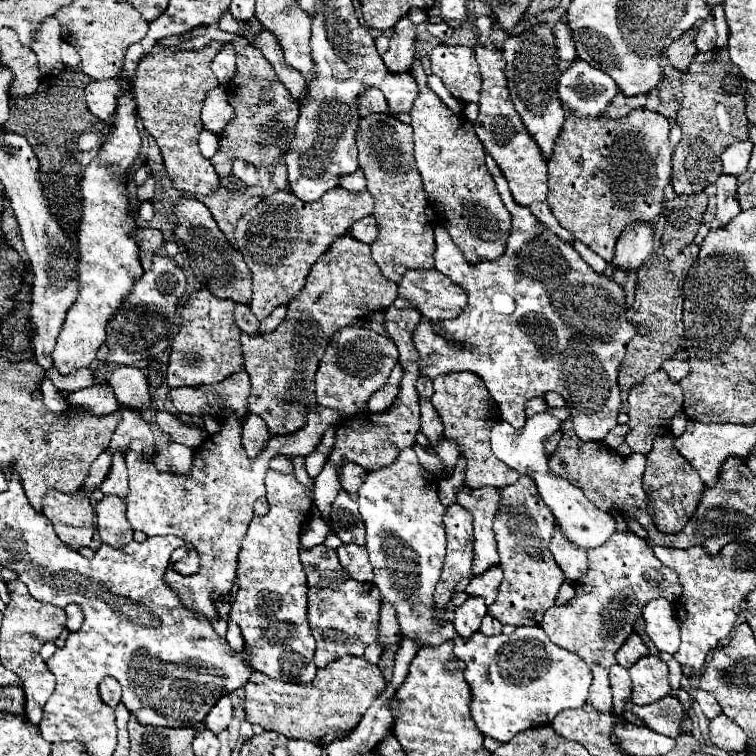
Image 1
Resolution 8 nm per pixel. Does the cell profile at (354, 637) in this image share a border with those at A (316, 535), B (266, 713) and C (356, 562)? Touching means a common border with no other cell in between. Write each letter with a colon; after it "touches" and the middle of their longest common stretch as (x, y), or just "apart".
A: touches (311, 548)
B: touches (339, 658)
C: touches (347, 571)

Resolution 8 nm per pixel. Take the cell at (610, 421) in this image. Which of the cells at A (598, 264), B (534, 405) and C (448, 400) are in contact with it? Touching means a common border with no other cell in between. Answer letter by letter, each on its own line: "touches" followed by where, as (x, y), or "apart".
A: touches (586, 262)
B: touches (527, 401)
C: touches (481, 380)

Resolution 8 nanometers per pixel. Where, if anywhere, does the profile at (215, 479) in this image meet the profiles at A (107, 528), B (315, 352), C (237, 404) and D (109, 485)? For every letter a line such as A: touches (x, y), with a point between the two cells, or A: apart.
A: touches (126, 515)
B: touches (300, 428)
C: touches (233, 412)
D: touches (127, 474)

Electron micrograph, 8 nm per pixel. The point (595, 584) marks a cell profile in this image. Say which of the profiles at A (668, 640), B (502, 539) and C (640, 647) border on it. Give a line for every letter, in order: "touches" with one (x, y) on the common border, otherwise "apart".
A: touches (656, 598)
B: touches (545, 613)
C: touches (621, 646)

